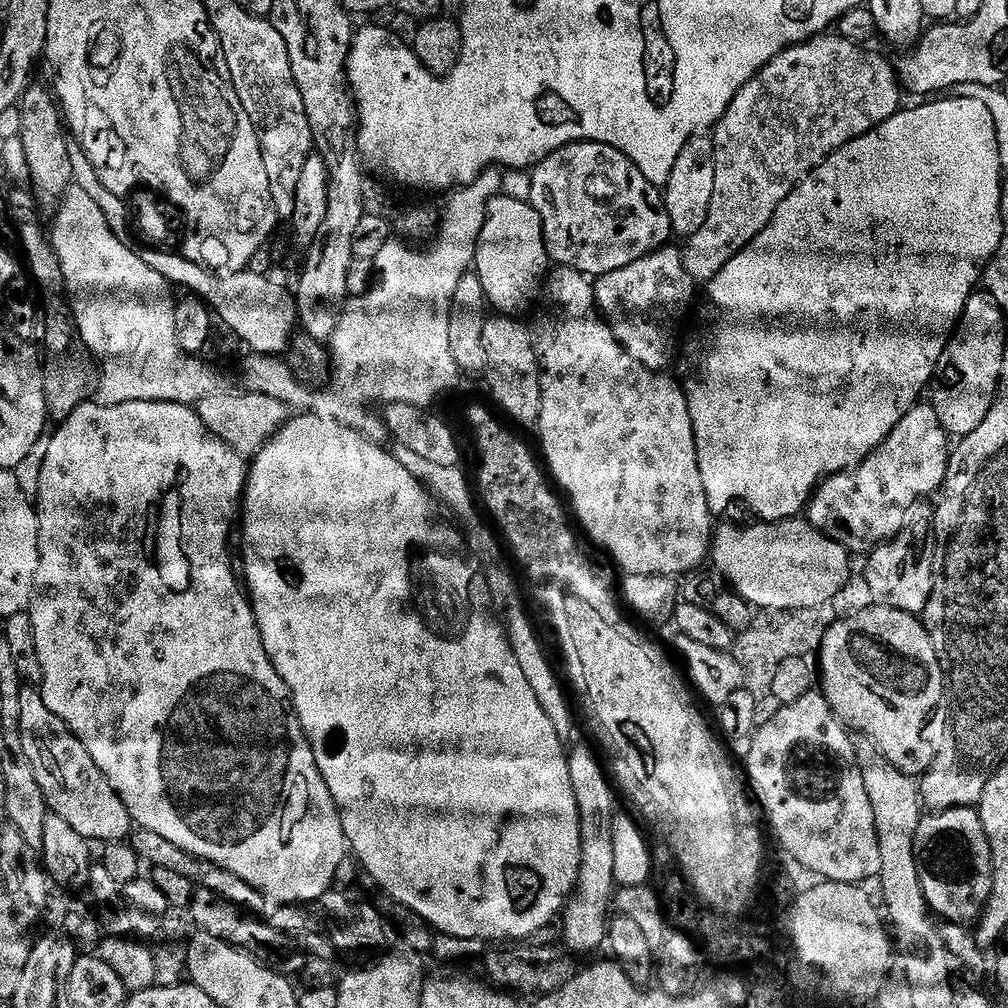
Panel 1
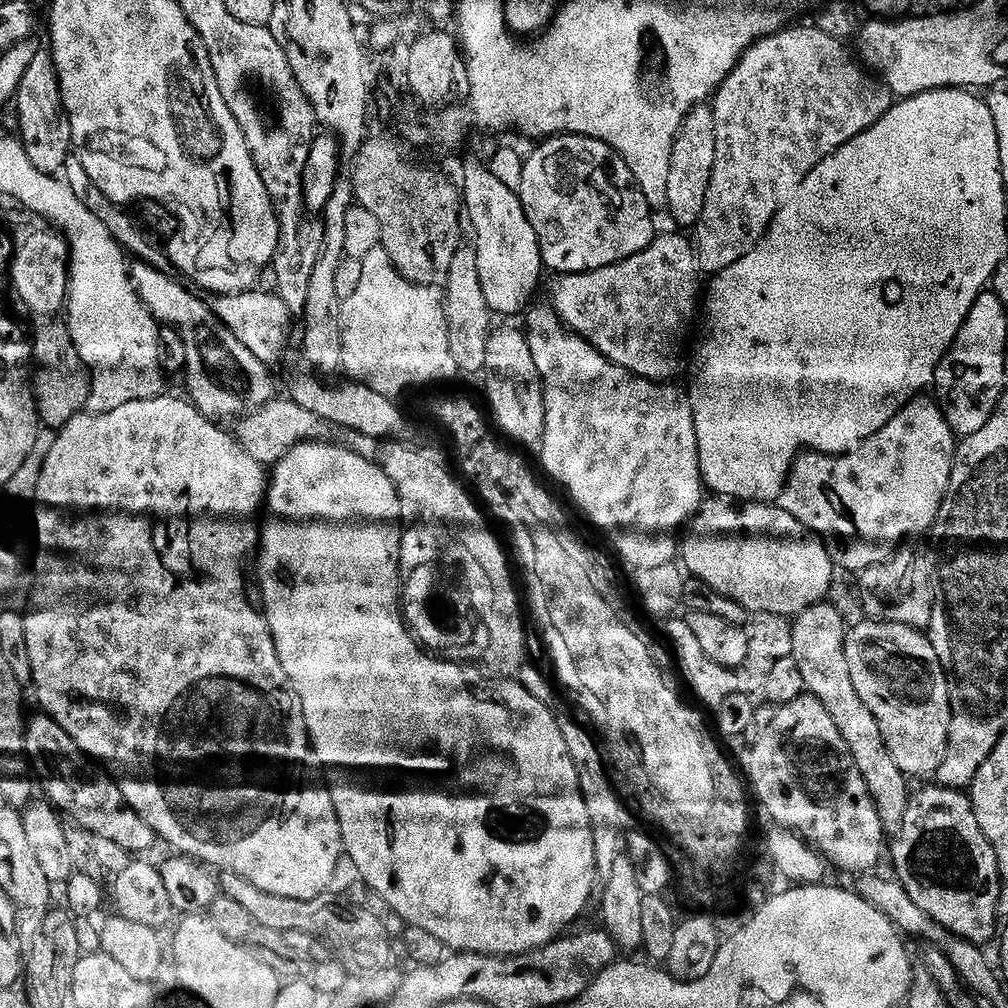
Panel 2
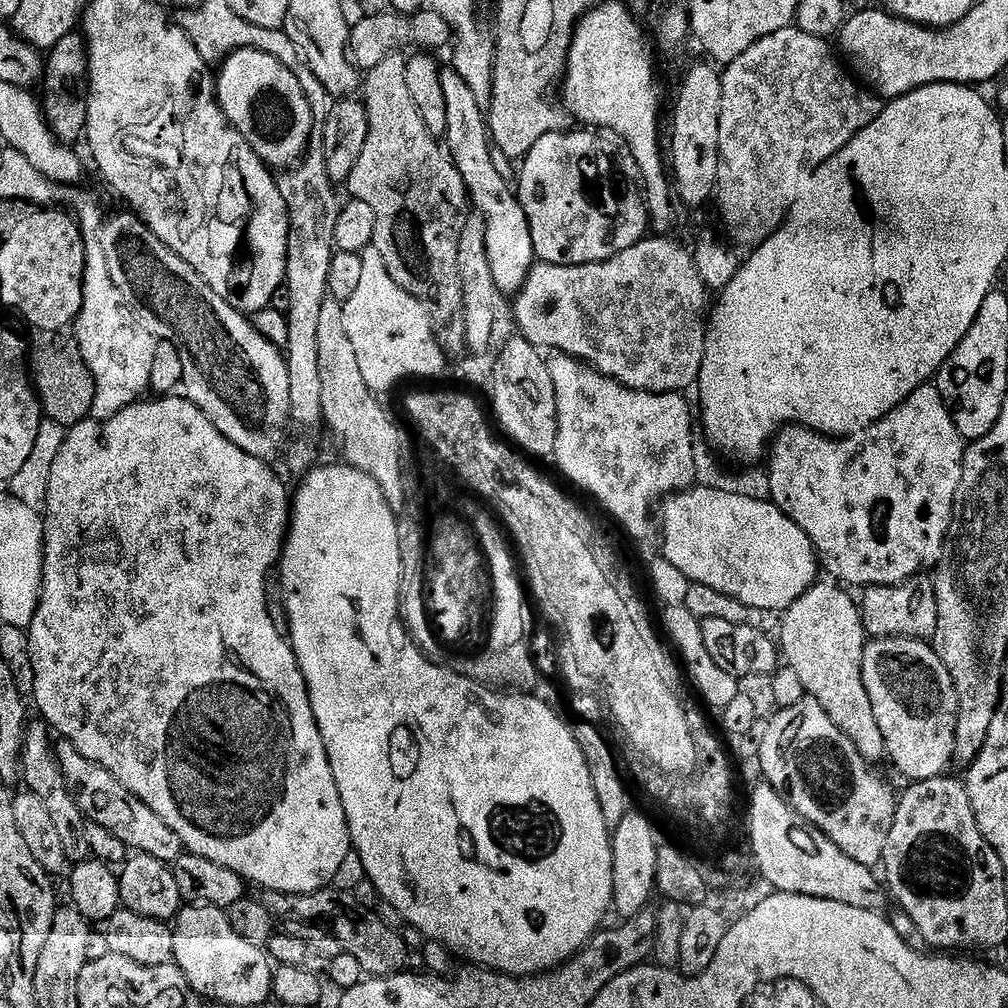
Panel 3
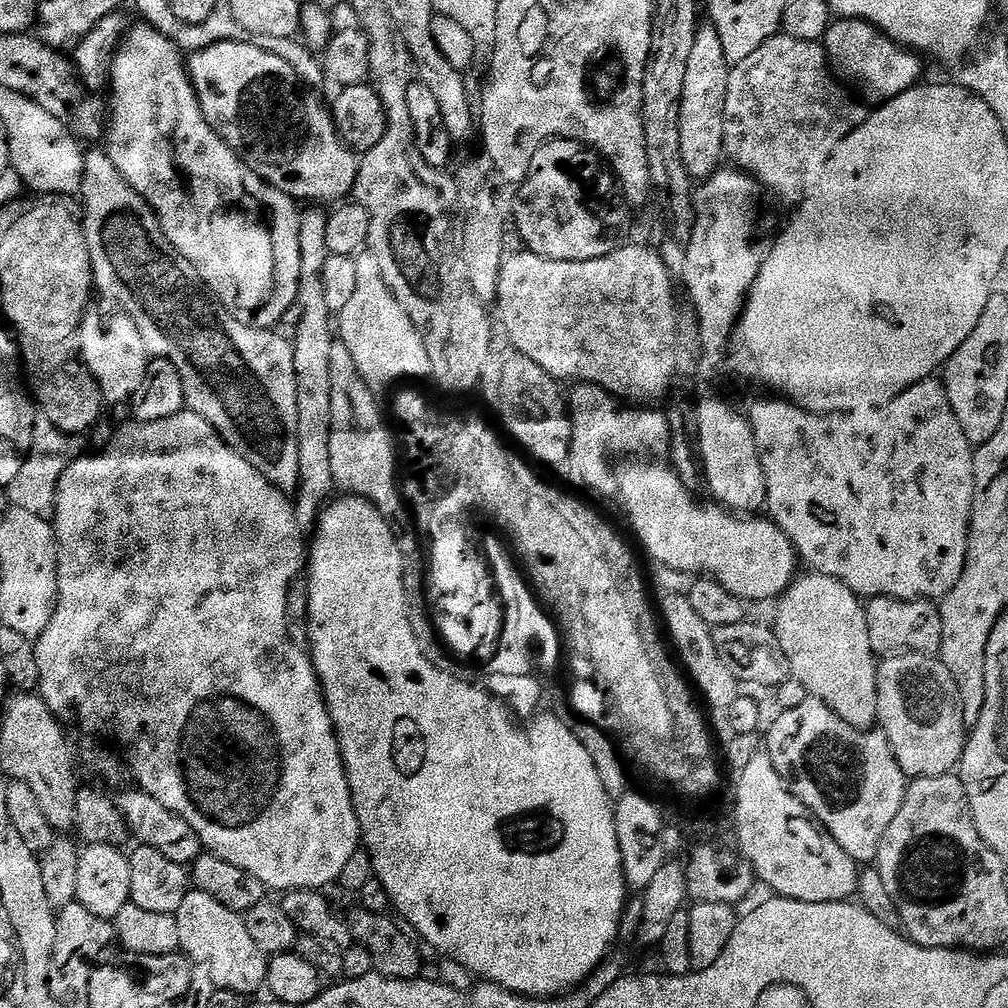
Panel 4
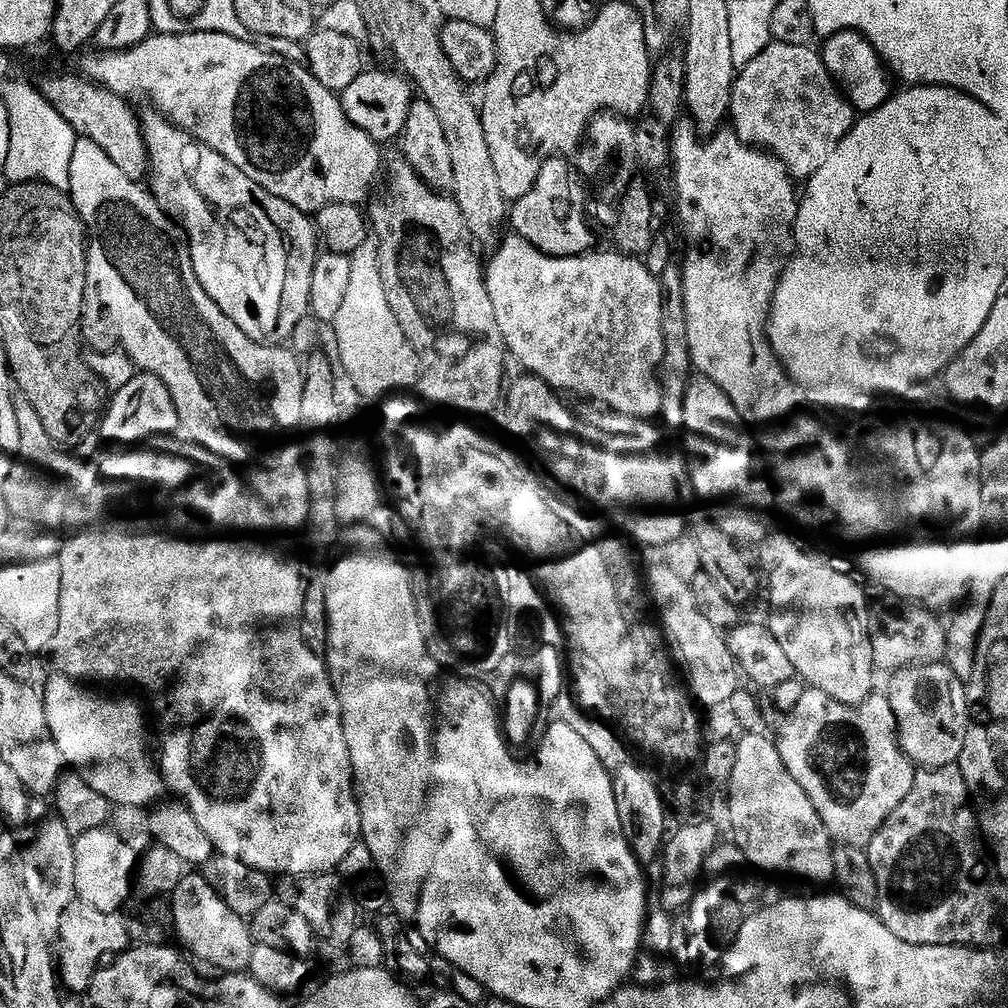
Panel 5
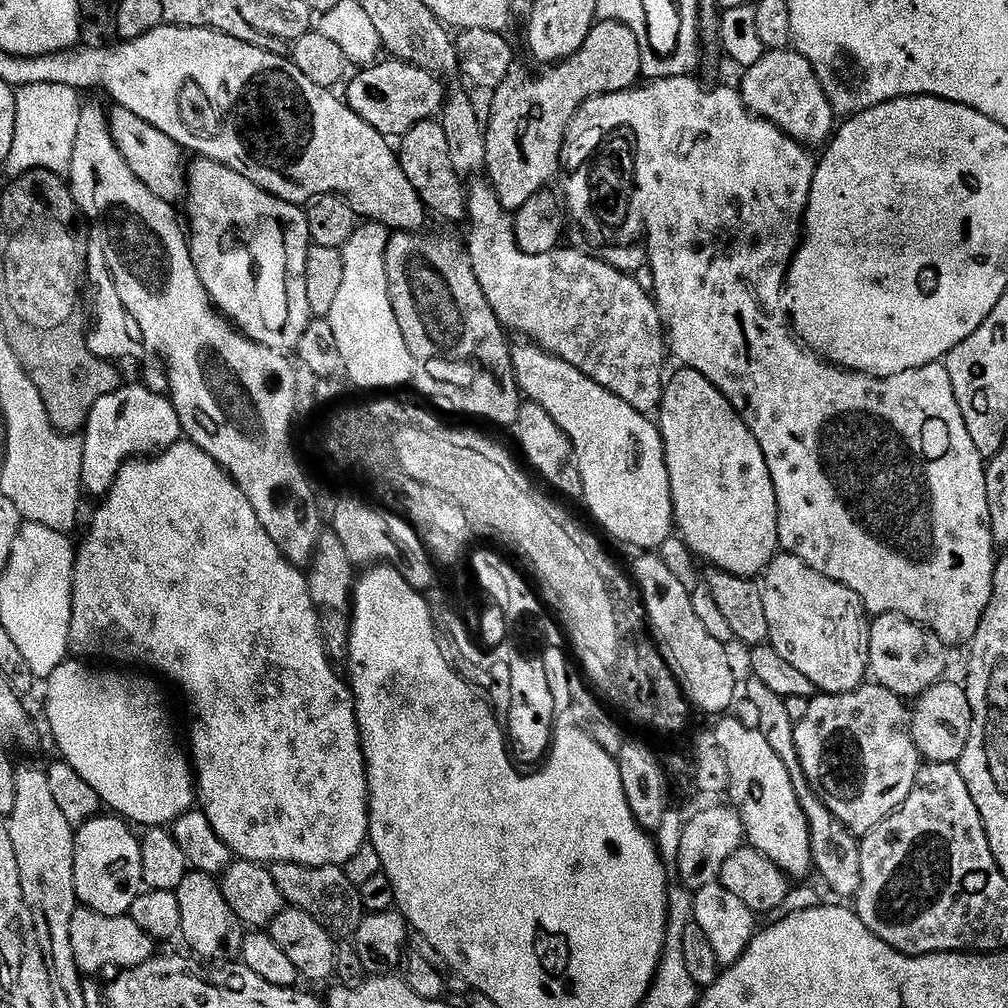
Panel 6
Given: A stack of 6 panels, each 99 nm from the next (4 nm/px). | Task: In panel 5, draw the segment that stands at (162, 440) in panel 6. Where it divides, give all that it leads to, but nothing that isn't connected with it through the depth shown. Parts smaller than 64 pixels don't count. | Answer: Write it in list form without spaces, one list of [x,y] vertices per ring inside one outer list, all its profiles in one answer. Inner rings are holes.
[[[139,373],[133,375],[131,382],[117,389],[114,398],[109,399],[105,412],[101,417],[99,433],[112,441],[122,442],[124,446],[138,444],[156,434],[170,434],[179,429],[179,416],[173,400],[170,398],[169,388],[152,373]]]

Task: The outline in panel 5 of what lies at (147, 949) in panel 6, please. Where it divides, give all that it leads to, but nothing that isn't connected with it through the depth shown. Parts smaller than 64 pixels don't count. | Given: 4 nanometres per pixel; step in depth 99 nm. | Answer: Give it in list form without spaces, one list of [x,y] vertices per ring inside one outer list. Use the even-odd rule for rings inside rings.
[[[73,902],[66,910],[66,914],[62,914],[62,926],[54,948],[58,953],[58,980],[67,991],[68,988],[72,991],[69,993],[87,993],[92,987],[92,980],[105,961],[109,957],[115,958],[121,952],[128,951],[130,937],[125,917],[122,917],[123,915],[115,912],[94,910],[94,906],[79,902]]]

